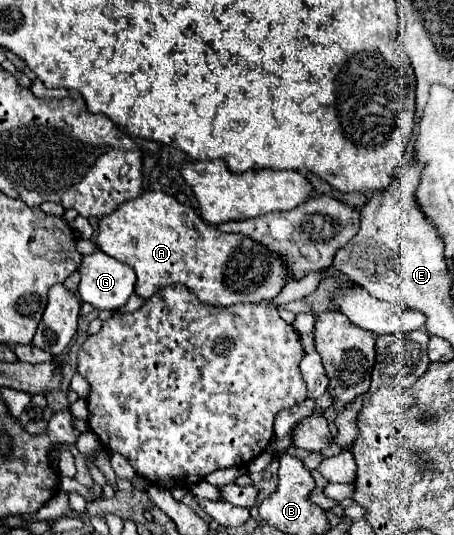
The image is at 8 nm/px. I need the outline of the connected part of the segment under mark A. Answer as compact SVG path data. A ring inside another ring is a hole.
M144 192L136 200L124 202L112 214L100 218L98 224L98 246L108 256L128 264L136 272L136 294L142 298L154 296L160 288L168 284L184 284L188 286L200 302L214 306L232 306L240 302L252 304L270 304L282 288L288 284L290 268L288 262L272 252L270 248L254 242L244 234L224 234L214 226L206 224L192 206L180 204L174 196L164 192Z

